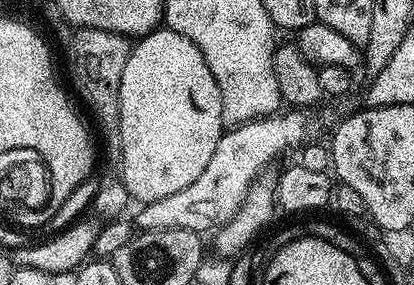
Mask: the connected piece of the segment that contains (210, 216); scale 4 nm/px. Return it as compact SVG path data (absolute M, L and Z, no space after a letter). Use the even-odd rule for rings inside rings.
M289 108L284 112L268 114L265 118L244 122L242 126L226 129L219 144L215 144L215 152L211 152L211 160L207 160L207 168L203 168L203 172L199 172L197 179L187 184L183 192L175 192L163 200L144 203L138 209L141 211L137 218L135 217L136 229L143 231L183 228L213 232L225 226L245 203L249 189L266 173L265 169L284 150L296 151L314 137L313 122L305 114L308 113L304 109Z

